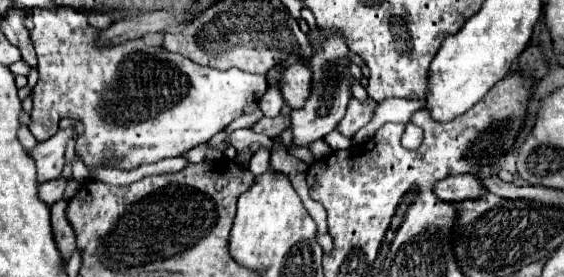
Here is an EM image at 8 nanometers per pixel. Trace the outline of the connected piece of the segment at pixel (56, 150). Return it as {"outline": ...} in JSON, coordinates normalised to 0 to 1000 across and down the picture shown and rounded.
{"outline":[[[115,466],[115,473],[105,473],[87,509],[66,516],[55,545],[48,545],[48,560],[59,567],[66,603],[66,661],[90,653],[108,632],[115,596],[115,523],[126,495],[129,495],[126,466]]]}

